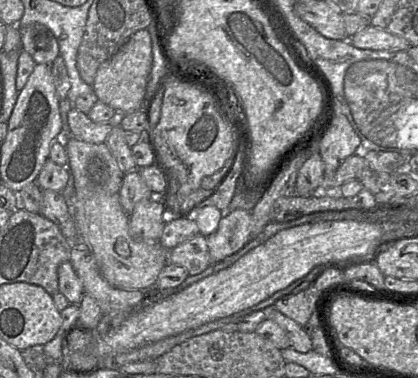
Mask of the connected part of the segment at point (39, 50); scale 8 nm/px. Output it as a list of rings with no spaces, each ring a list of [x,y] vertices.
[[[33,23],[20,28],[22,49],[29,53],[36,64],[51,64],[59,56],[59,45],[46,26]]]

